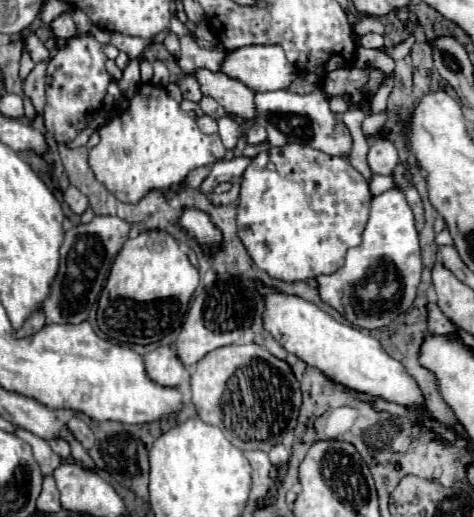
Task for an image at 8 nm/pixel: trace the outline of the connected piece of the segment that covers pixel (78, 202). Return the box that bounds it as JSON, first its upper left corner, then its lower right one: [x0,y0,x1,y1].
[65,187,87,215]

